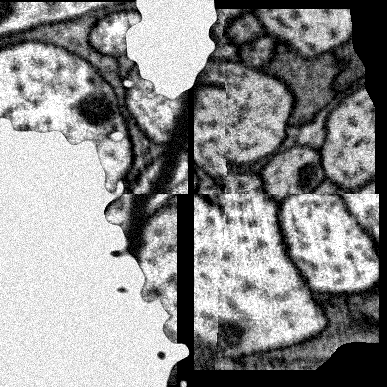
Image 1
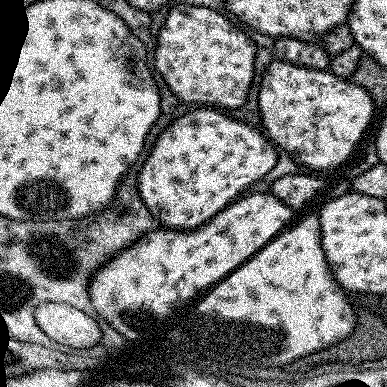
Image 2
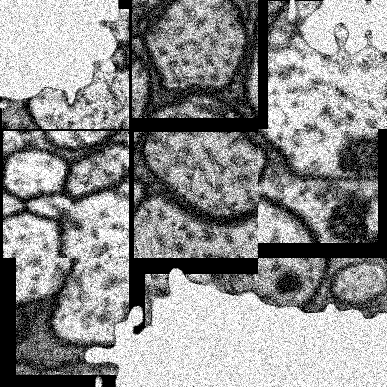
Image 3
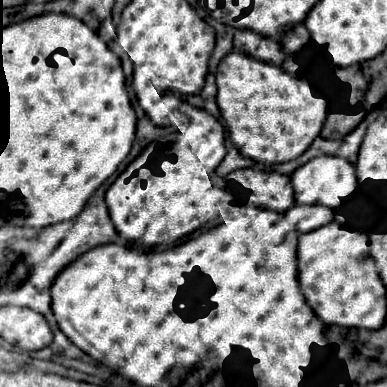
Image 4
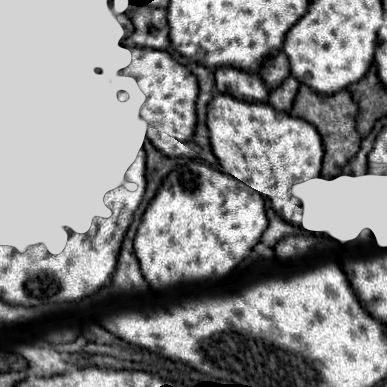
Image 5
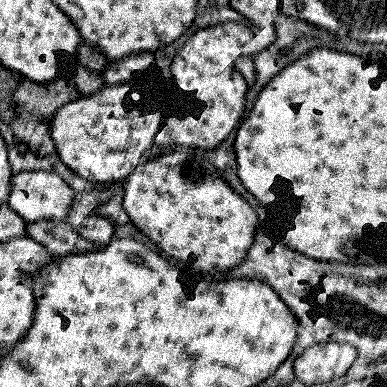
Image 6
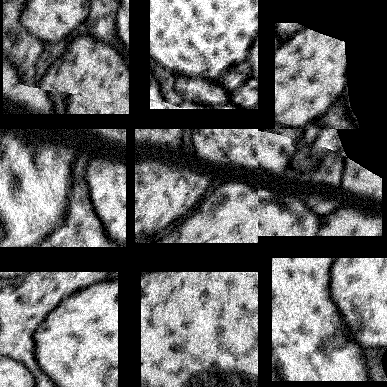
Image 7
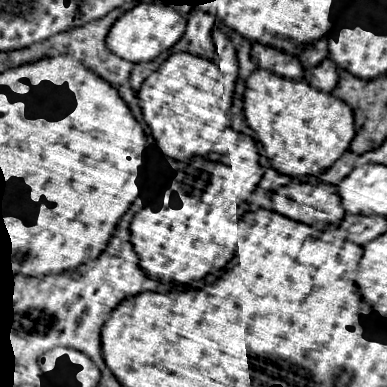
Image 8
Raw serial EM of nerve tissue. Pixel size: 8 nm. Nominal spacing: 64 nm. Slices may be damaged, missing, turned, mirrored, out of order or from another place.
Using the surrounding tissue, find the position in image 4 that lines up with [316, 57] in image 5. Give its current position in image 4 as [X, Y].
[334, 31]

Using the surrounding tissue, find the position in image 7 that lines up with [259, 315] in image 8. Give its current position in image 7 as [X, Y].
[231, 328]

